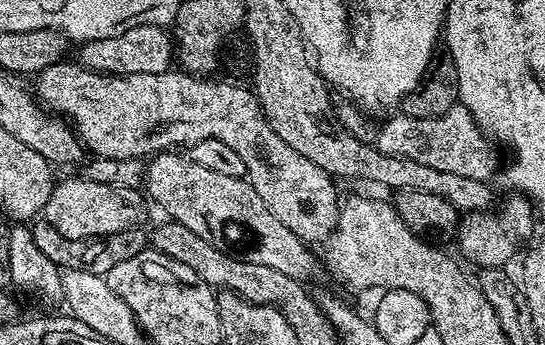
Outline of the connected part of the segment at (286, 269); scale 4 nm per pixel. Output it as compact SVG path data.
M161 151L147 162L142 185L146 193L146 188L148 188L147 196L149 198L152 196L168 212L165 214L171 220L182 223L182 227L190 227L190 231L194 231L194 235L200 236L201 239L206 239L206 243L223 246L225 244L224 228L233 221L236 225L245 225L256 236L256 246L242 253L243 260L250 263L262 263L262 267L274 267L274 271L279 271L281 275L290 275L290 279L301 283L319 279L320 265L322 269L321 258L319 261L308 250L311 249L309 242L294 235L294 231L290 231L290 227L286 227L286 223L282 223L282 219L278 219L278 215L274 215L274 211L266 207L266 203L262 203L262 195L254 191L254 187L247 179L234 175L221 175L219 171L210 171L206 167L201 167L199 163L194 163L180 151Z

